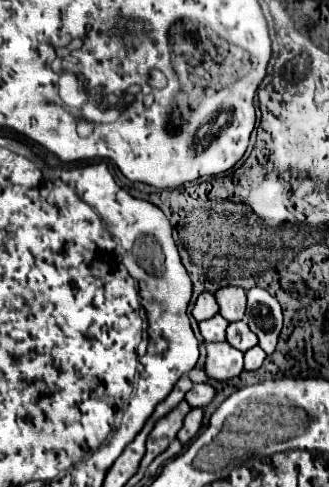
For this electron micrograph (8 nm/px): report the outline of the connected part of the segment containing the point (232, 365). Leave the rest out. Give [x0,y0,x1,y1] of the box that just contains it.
[205,343,243,381]

